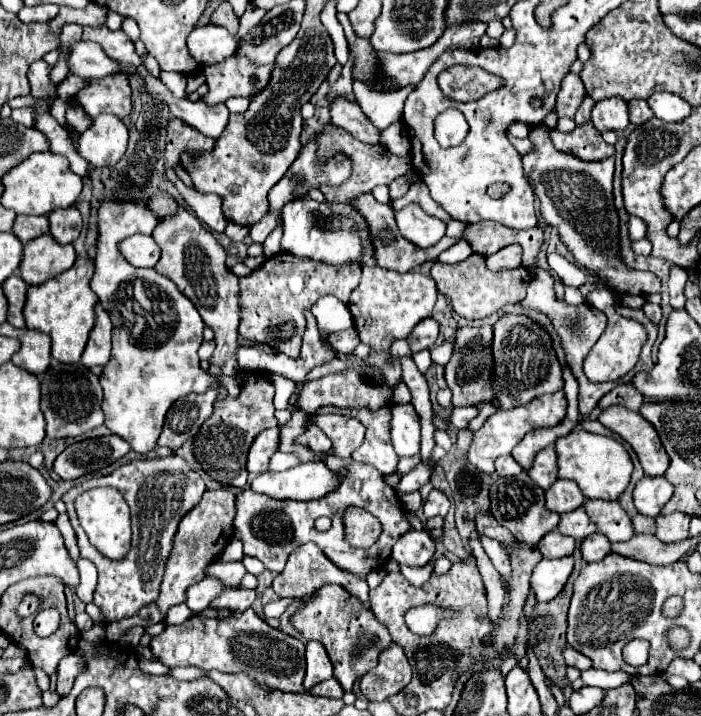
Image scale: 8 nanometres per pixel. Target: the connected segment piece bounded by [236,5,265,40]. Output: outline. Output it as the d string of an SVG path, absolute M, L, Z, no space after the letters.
M248 5L245 13L240 18L240 27L236 35L237 38L241 40L244 35L249 34L249 30L251 30L263 16L265 16L265 10L261 10L261 8L254 5Z

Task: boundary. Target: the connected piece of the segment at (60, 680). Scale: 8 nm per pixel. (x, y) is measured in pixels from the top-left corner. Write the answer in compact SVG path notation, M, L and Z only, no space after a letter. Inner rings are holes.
M69 654L59 662L57 666L57 694L59 696L65 696L73 688L73 682L79 676L79 668L81 668L81 660L75 654Z

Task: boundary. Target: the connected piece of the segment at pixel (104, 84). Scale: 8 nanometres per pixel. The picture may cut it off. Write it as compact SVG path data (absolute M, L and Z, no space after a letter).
M107 76L107 78L93 78L87 88L83 88L75 102L79 102L85 112L95 118L99 114L115 114L125 118L131 112L131 88L129 78L125 76Z

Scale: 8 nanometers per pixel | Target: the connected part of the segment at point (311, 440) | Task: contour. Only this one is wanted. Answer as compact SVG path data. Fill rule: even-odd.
M313 422L307 426L307 432L301 434L295 442L297 444L303 444L303 446L309 446L315 452L327 452L327 436Z

